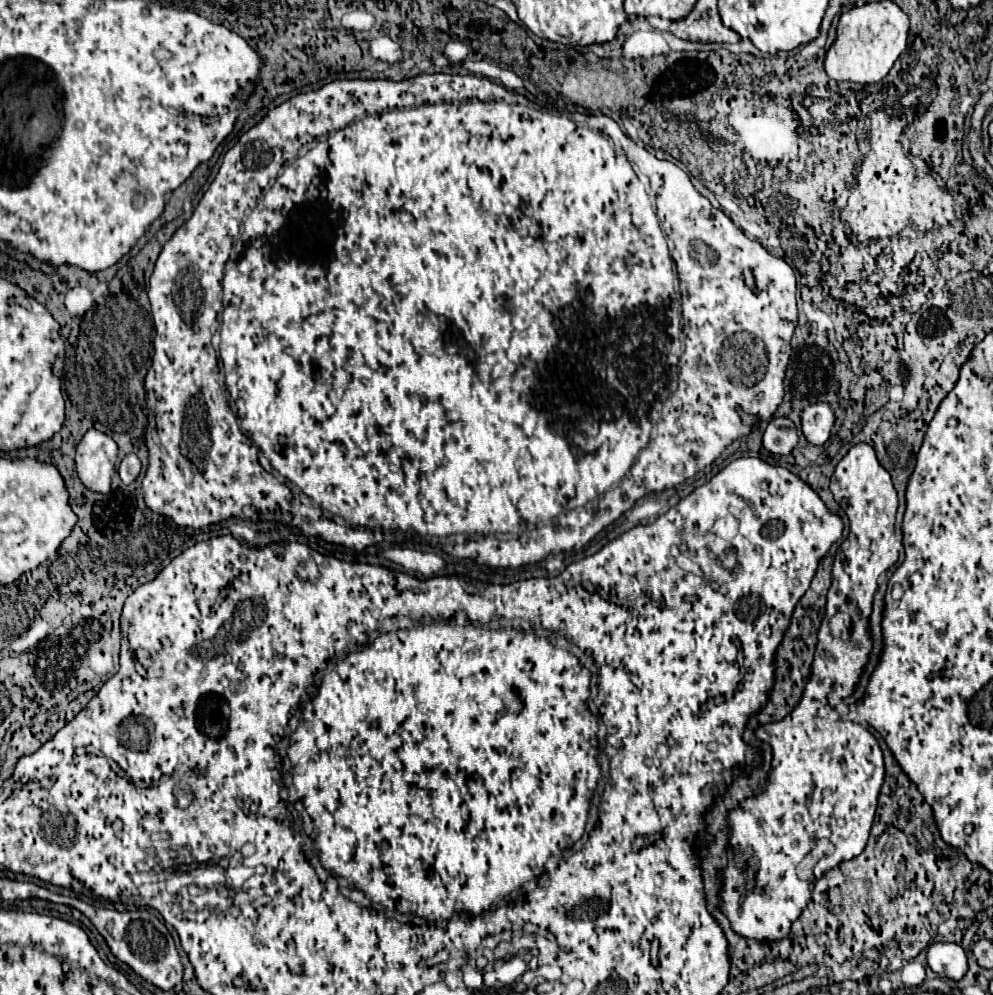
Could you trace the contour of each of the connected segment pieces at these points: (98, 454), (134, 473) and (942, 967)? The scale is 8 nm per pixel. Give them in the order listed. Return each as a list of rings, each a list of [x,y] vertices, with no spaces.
[[[90,429],[76,447],[76,471],[78,471],[80,481],[90,491],[108,495],[110,493],[110,479],[116,471],[116,459],[118,459],[118,445],[114,443],[114,439],[96,431],[96,429]]]
[[[126,455],[126,457],[122,459],[122,463],[120,463],[118,473],[120,473],[120,479],[122,479],[126,485],[132,483],[132,481],[138,477],[138,473],[140,473],[140,459],[138,459],[136,455]]]
[[[932,943],[928,949],[928,967],[946,979],[962,979],[968,969],[968,957],[958,943]]]

